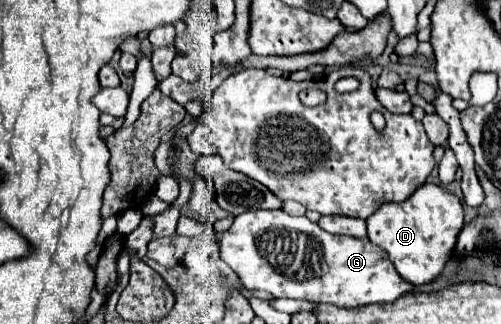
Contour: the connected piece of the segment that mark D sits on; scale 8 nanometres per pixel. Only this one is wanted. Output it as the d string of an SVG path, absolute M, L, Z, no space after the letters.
M424 184L400 204L382 204L366 222L368 238L388 252L398 274L406 282L422 286L434 282L452 258L458 234L464 226L464 212L460 200L446 188Z

